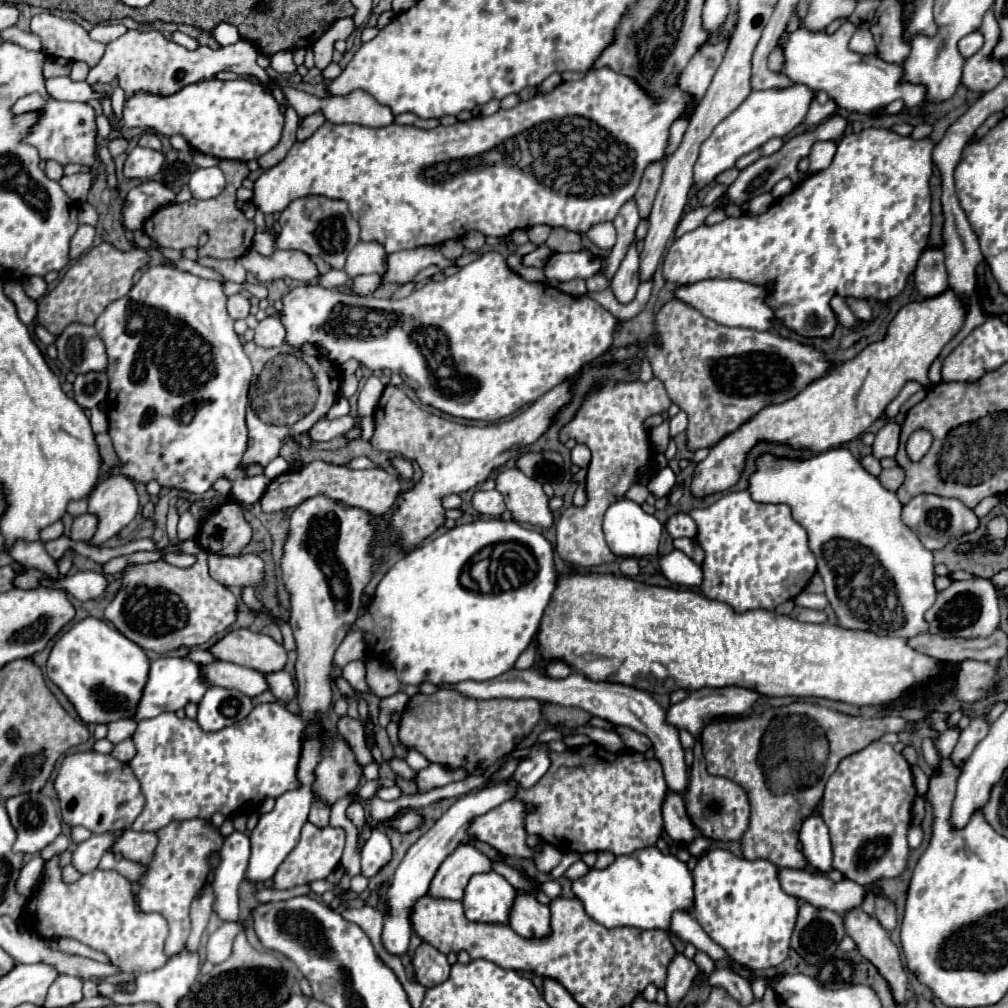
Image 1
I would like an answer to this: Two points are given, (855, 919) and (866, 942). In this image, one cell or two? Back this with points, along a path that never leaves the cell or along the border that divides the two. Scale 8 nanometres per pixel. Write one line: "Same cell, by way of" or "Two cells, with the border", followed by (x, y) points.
Same cell, by way of (866, 928)

